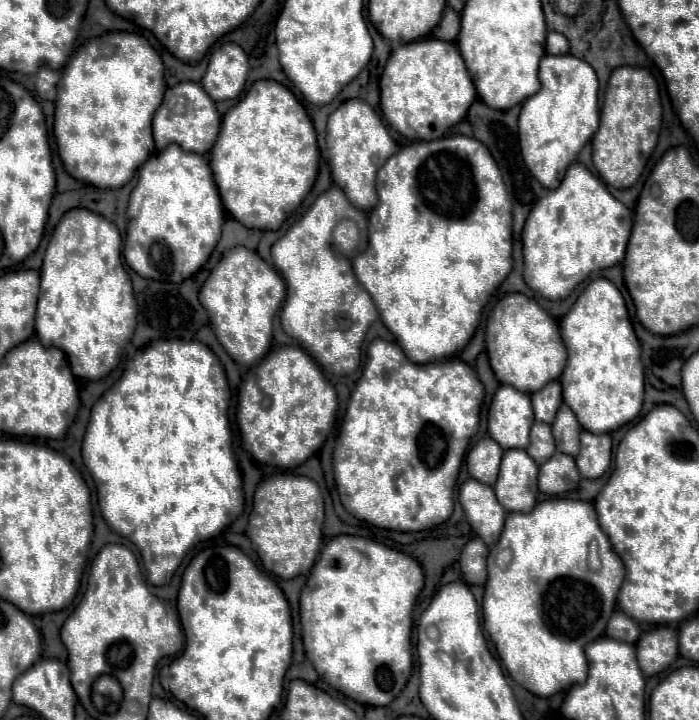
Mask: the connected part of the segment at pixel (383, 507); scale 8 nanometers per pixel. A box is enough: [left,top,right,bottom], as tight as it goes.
[333,340,483,532]

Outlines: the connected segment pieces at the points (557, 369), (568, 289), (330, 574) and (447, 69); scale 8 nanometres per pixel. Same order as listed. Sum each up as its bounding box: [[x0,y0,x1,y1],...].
[[485,293,565,394],[523,162,631,300],[301,536,423,704],[381,38,475,140]]

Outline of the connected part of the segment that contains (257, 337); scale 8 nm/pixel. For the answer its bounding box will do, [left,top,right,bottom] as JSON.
[199,246,286,366]

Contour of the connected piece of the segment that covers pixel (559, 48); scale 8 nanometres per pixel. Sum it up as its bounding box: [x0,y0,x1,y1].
[545,32,569,54]

